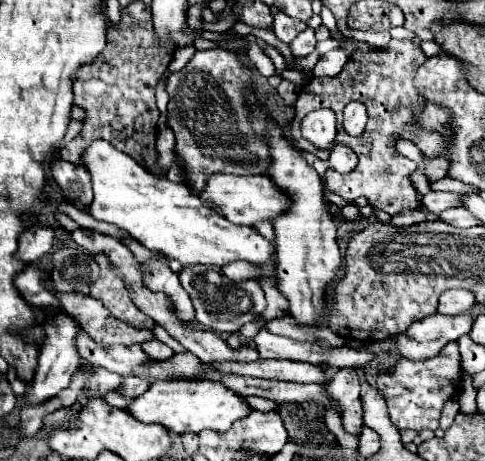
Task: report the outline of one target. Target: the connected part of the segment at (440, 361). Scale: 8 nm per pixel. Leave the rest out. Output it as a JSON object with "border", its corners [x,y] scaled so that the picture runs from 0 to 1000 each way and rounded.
{"border":[[[936,740],[911,753],[903,774],[895,779],[878,779],[870,787],[825,779],[821,792],[812,796],[812,809],[779,813],[779,848],[796,861],[808,918],[821,931],[899,935],[911,883],[924,866],[932,866],[944,852],[948,826],[953,826],[948,822],[948,761],[944,761],[944,744]]]}

